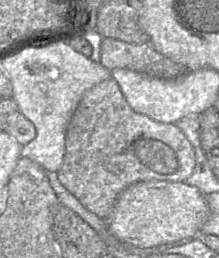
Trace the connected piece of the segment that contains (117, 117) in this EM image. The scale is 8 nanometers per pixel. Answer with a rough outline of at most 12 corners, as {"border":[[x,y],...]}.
{"border":[[113,77],[87,90],[59,181],[107,219],[121,192],[185,182],[195,152],[132,110]]}

